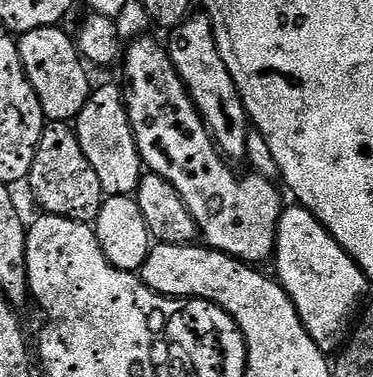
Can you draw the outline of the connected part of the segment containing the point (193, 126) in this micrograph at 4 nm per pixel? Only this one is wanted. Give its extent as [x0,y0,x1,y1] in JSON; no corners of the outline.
[123,36,285,264]

